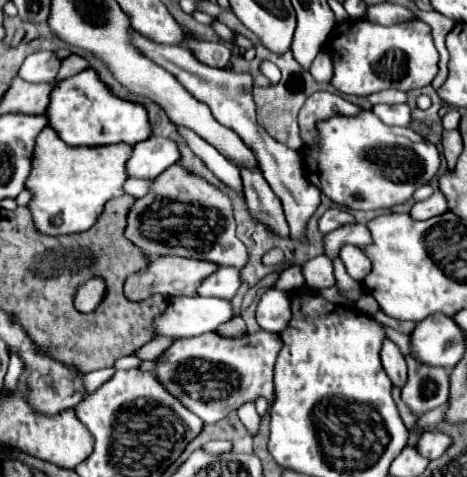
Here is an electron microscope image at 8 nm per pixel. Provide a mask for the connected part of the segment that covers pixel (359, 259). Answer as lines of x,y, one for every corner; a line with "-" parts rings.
344,244
344,248
340,248
340,258
344,260
348,274
354,280
364,280
364,276
368,276
368,272
372,270
370,260
364,256
364,252
358,246

